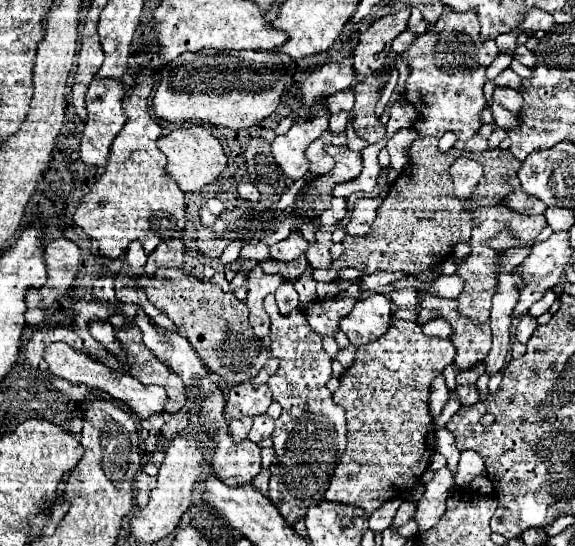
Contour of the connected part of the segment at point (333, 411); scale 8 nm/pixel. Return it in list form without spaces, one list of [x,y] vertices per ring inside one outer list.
[[[267,296],[267,300],[263,302],[265,310],[271,318],[271,356],[279,360],[279,368],[275,372],[275,376],[271,376],[271,380],[267,382],[273,398],[281,404],[281,416],[275,420],[275,430],[273,430],[273,450],[275,450],[275,458],[273,464],[269,466],[271,482],[269,482],[269,500],[273,502],[273,506],[279,510],[279,514],[289,522],[295,524],[297,518],[305,516],[307,508],[313,504],[321,504],[325,500],[325,492],[329,488],[329,480],[333,476],[335,466],[339,464],[343,452],[345,452],[345,444],[347,444],[347,426],[345,426],[345,412],[341,406],[337,406],[331,398],[331,392],[325,388],[327,380],[331,378],[331,358],[329,354],[323,350],[321,344],[321,336],[317,332],[313,332],[311,328],[307,328],[307,320],[303,320],[303,312],[301,310],[293,310],[289,314],[281,314],[275,302],[275,296]]]

